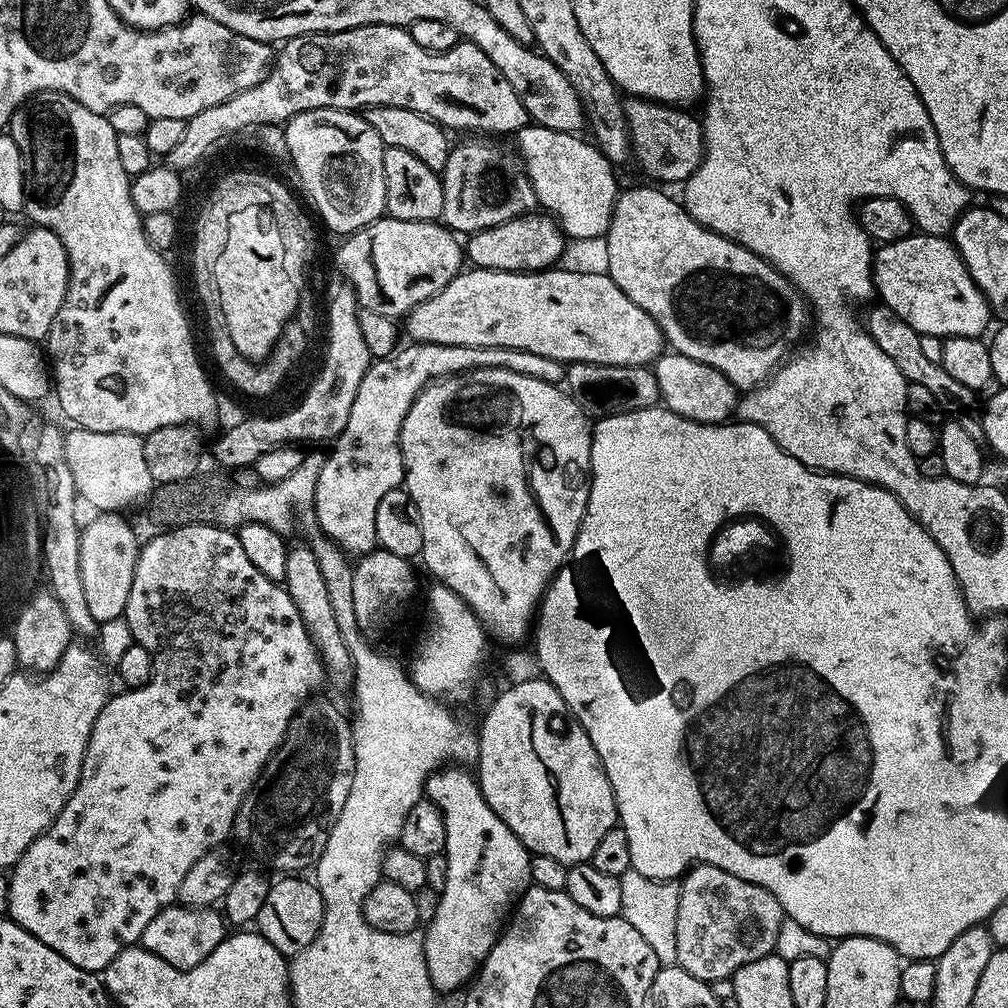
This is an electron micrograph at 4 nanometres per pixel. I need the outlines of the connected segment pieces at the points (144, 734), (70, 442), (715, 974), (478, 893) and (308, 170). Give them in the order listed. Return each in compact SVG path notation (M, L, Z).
M184 522L179 526L160 530L157 536L143 541L136 559L134 582L130 586L130 598L126 598L123 620L130 626L133 641L141 644L152 659L152 673L141 688L121 691L121 696L113 695L104 704L103 710L92 727L86 746L86 754L80 771L80 781L76 783L74 794L62 806L56 821L38 837L32 845L15 861L9 879L9 906L7 915L18 926L22 926L34 938L46 942L50 950L58 950L62 958L74 962L87 972L103 973L118 953L139 941L142 930L163 908L176 900L178 886L190 871L190 866L198 862L206 853L219 849L227 836L234 832L236 815L246 798L246 794L256 785L260 772L267 766L268 759L276 752L276 747L284 741L292 718L302 705L313 695L320 683L325 683L326 673L320 655L316 653L314 642L298 614L298 606L290 598L283 583L266 578L246 558L242 542L238 542L236 532L222 528L211 522Z
M77 427L71 431L64 438L66 462L70 462L70 474L74 474L74 486L83 503L85 500L97 513L120 512L151 494L154 481L146 466L141 437L129 432L95 432Z
M697 864L688 869L680 884L674 925L675 963L699 980L727 981L746 962L775 953L776 932L785 918L778 898L762 886L734 878L713 864Z
M445 766L438 772L433 772L432 777L424 784L424 796L438 806L438 810L442 810L442 818L446 822L446 846L443 853L448 856L449 869L446 873L445 888L438 893L440 900L436 904L436 913L432 916L432 921L428 924L428 929L423 929L424 953L426 954L426 970L430 974L430 982L437 993L452 992L459 984L467 985L469 981L479 972L481 964L490 954L492 947L496 945L497 940L502 935L502 929L505 927L506 921L509 919L510 913L515 909L519 899L528 891L530 887L530 853L524 847L524 843L516 837L510 830L510 826L506 826L506 822L502 822L502 818L498 818L498 814L494 814L494 810L486 802L486 798L480 789L480 781L475 775L472 776L467 767L464 766Z
M323 108L306 110L283 125L286 145L289 146L288 158L300 175L300 184L306 195L312 199L318 215L332 232L351 234L372 224L385 215L386 174L382 174L384 143L374 131L374 126L366 122L363 115L343 108Z

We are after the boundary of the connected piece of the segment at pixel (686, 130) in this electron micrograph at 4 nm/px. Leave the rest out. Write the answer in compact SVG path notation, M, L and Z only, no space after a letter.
M624 100L628 140L632 144L631 155L640 163L640 168L646 175L656 179L653 181L679 185L690 174L694 174L694 170L702 162L704 129L701 121L697 117L695 120L688 112L691 111L681 110L670 104L659 104L656 100Z

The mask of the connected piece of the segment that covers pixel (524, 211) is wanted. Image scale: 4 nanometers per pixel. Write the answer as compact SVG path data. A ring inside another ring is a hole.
M472 138L469 144L460 144L449 151L446 158L446 166L442 173L444 182L444 214L443 223L457 234L471 234L481 232L487 228L498 226L507 220L513 220L516 216L527 216L537 207L536 195L532 189L532 183L523 174L515 176L512 172L503 172L500 168L521 167L522 161L515 151L507 152L496 144L487 144L487 139Z

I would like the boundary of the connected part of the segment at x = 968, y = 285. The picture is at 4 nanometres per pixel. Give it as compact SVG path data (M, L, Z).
M913 234L898 242L879 245L875 249L872 261L872 278L875 295L880 296L879 299L887 308L894 310L894 314L898 314L898 318L906 321L921 336L983 337L989 331L990 309L988 300L974 282L974 278L966 270L960 257L960 251L956 249L951 239L945 238L943 235Z

